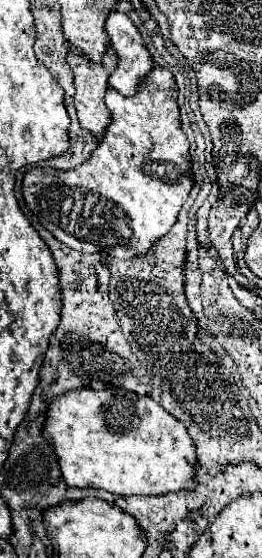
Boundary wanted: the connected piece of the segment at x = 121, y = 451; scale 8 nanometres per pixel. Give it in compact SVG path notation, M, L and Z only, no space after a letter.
M81 387L55 395L55 399L47 405L43 437L57 455L57 463L67 485L105 489L113 495L161 495L195 487L195 443L187 435L183 423L169 415L151 397L141 397L123 387Z

